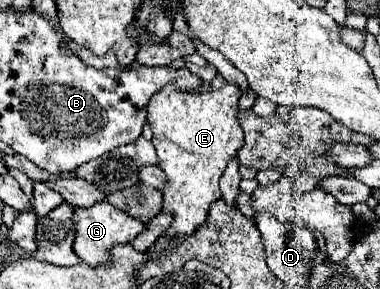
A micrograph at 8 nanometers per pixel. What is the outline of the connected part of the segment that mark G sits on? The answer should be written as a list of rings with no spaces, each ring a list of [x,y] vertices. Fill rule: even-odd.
[[[106,200],[96,202],[90,208],[76,208],[74,216],[74,226],[76,226],[76,238],[74,238],[74,252],[78,258],[88,262],[90,266],[98,264],[110,264],[110,248],[116,244],[128,244],[132,242],[138,234],[144,232],[144,224],[132,216],[128,216],[124,210],[114,208]]]

